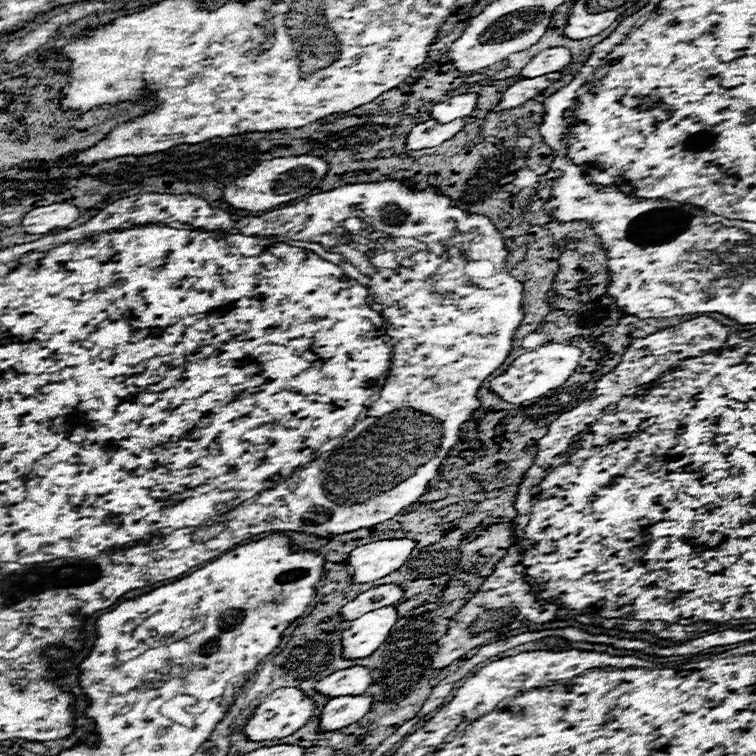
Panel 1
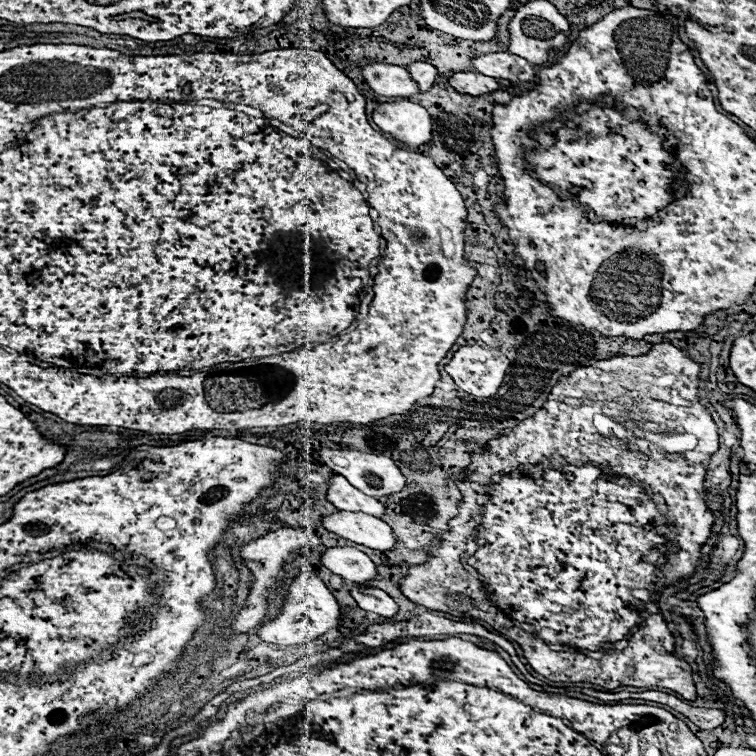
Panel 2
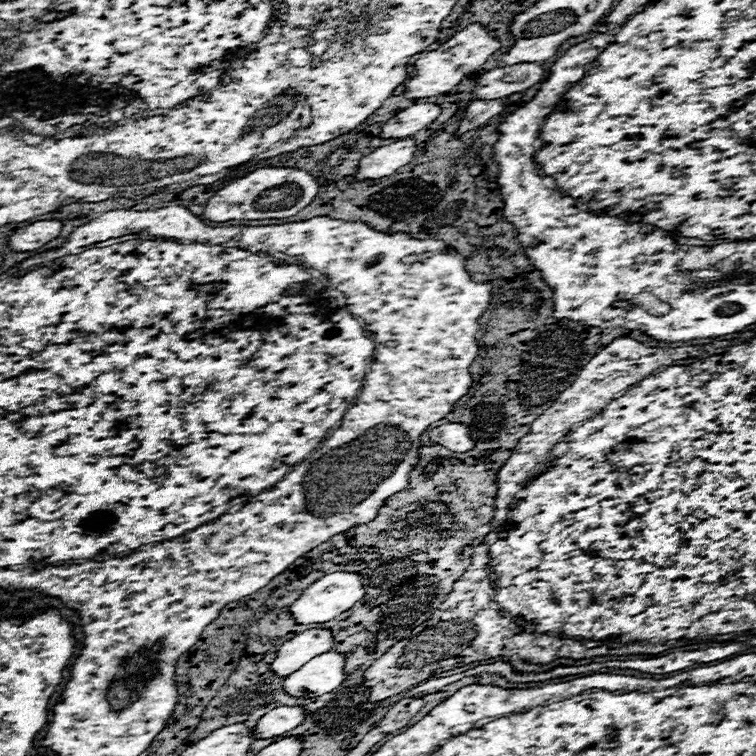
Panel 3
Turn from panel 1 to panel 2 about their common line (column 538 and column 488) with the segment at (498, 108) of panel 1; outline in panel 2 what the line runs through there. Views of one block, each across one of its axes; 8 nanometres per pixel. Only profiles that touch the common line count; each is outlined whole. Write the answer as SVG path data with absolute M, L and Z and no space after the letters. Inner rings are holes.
M464 70L464 72L456 72L448 78L448 84L462 92L462 94L470 94L470 96L480 96L480 94L488 94L488 92L494 92L500 88L498 80L496 78L490 78L490 76L484 76L480 72L470 72L470 70Z

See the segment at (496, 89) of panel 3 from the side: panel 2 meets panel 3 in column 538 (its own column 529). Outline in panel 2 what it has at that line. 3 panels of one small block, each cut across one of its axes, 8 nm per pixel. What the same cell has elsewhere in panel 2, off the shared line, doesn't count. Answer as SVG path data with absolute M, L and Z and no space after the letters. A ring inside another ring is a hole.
M490 52L472 58L472 66L478 72L484 72L492 78L504 78L510 82L534 82L536 74L532 70L532 64L524 58L510 54L510 52Z

